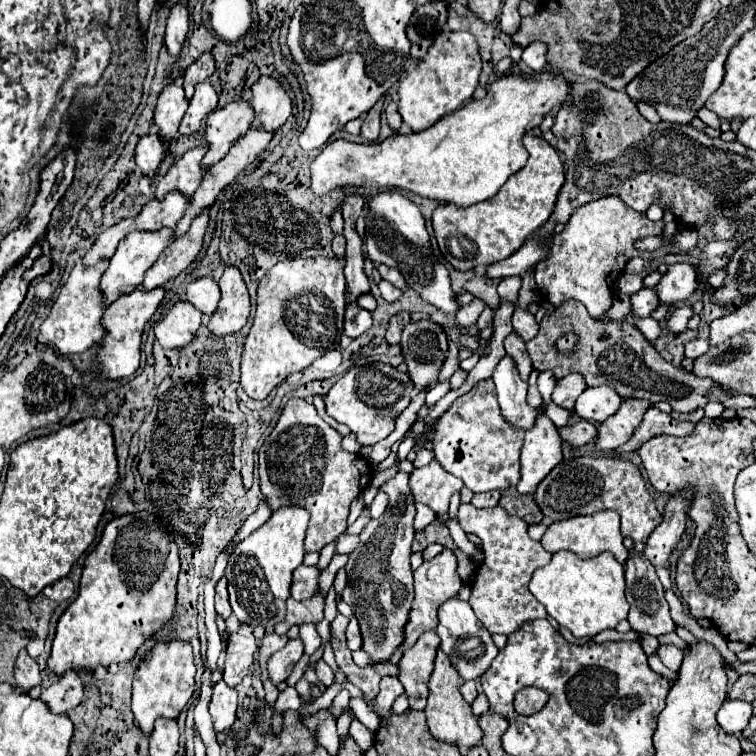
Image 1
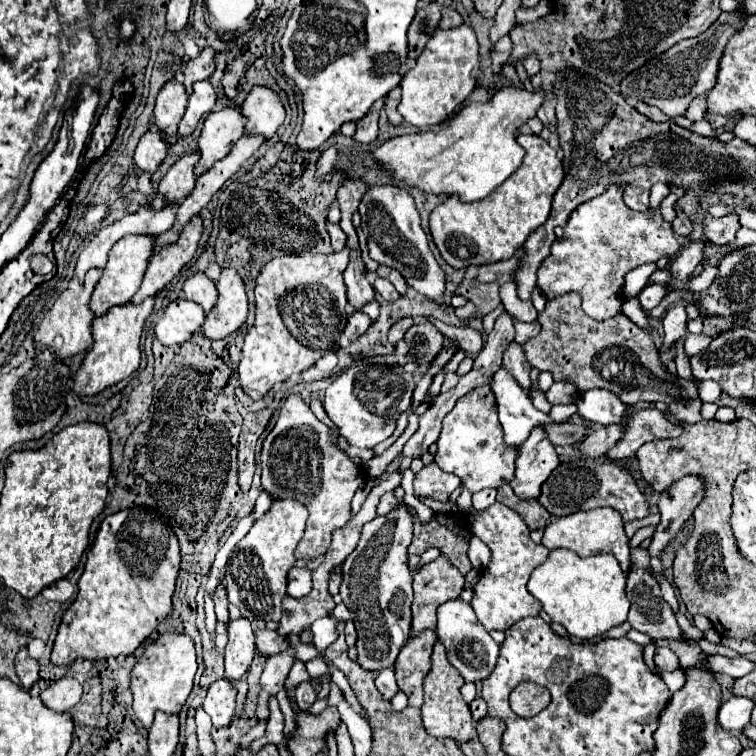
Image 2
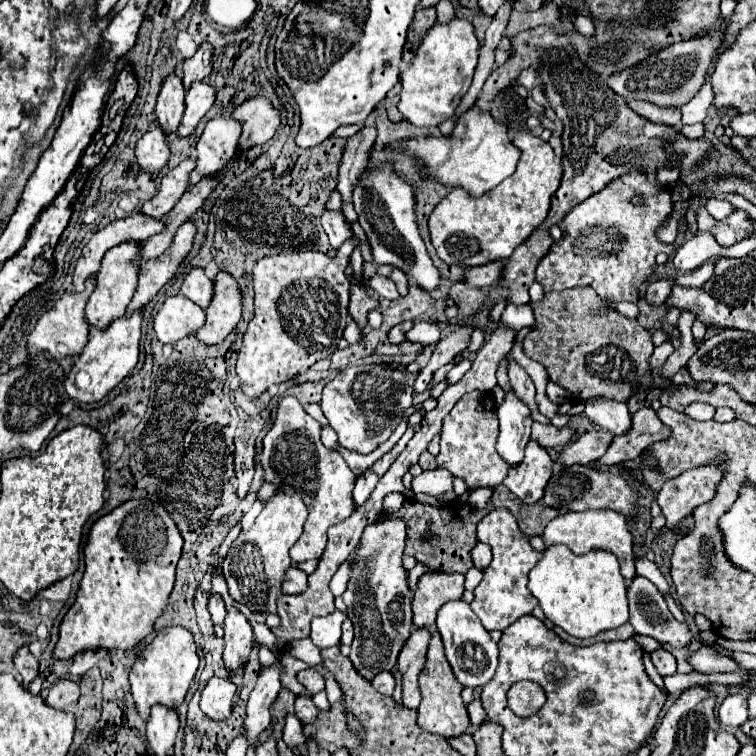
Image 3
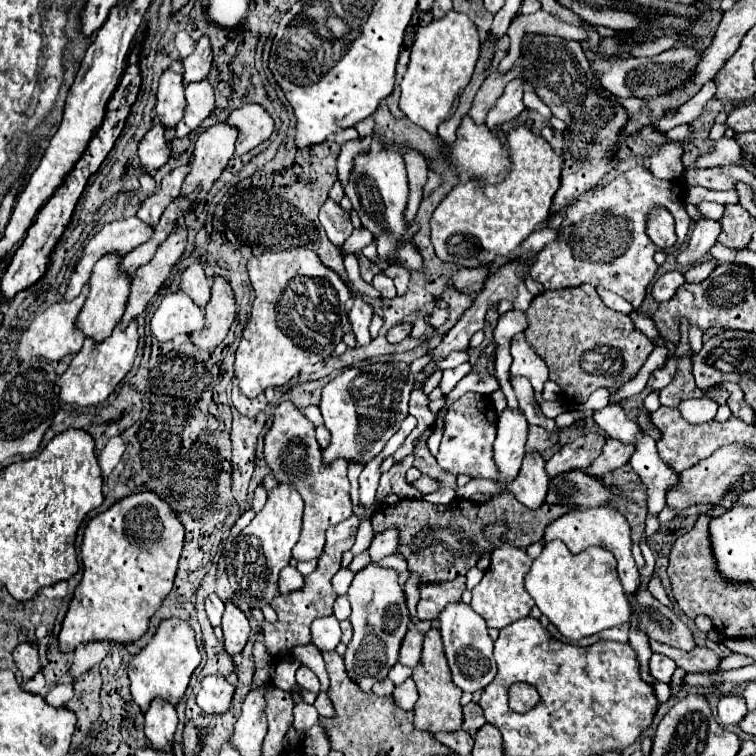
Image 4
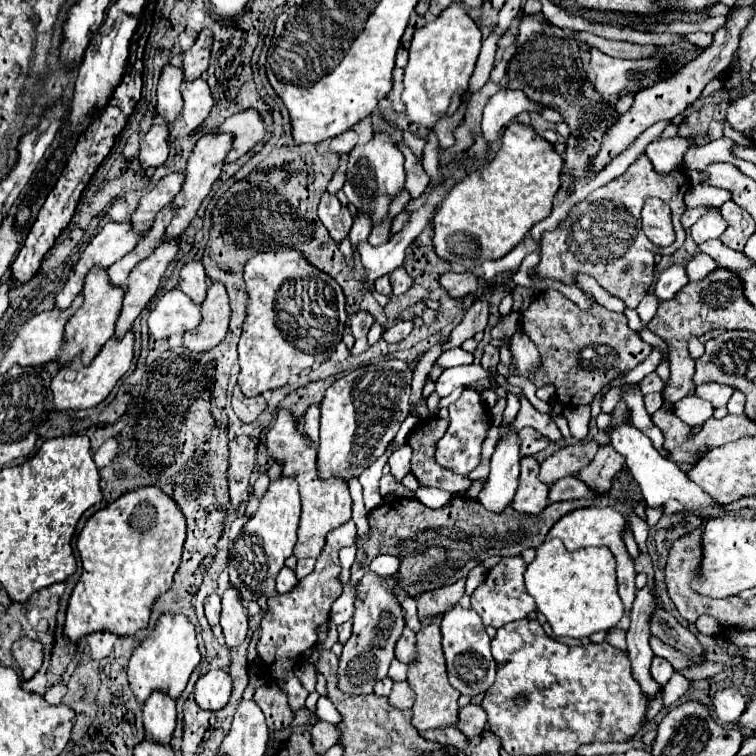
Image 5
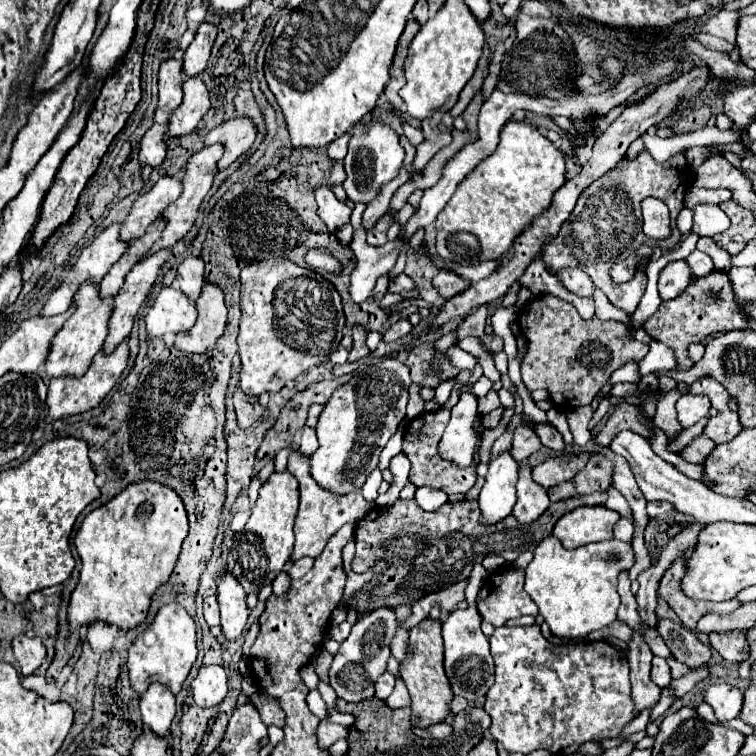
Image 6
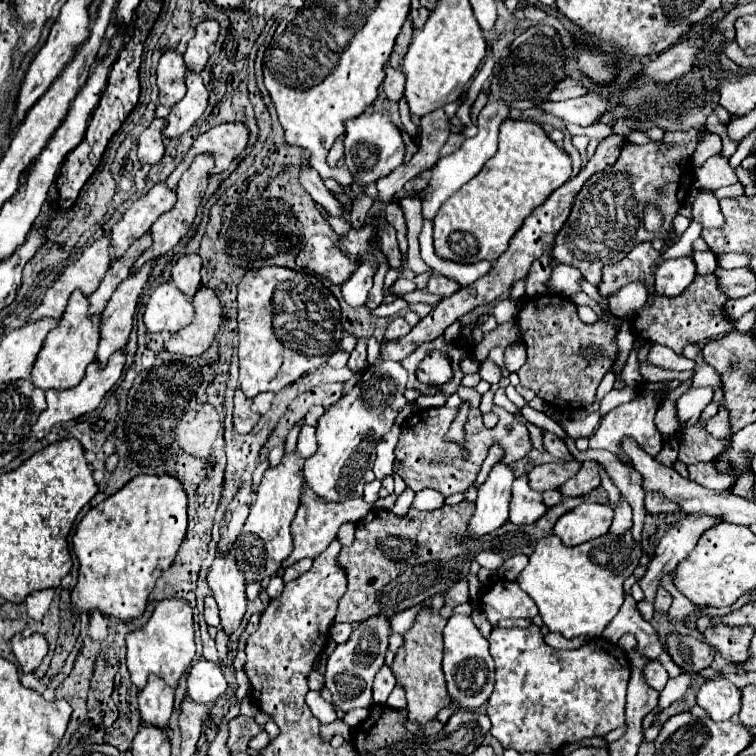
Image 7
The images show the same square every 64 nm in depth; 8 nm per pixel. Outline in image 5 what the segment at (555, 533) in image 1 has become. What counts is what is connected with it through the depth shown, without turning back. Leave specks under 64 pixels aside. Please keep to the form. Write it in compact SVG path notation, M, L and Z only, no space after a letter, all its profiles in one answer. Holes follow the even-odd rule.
M590 506L590 508L580 508L574 510L566 516L562 516L548 532L548 538L560 538L564 542L564 546L568 550L580 550L586 546L608 546L610 552L616 556L618 560L618 588L620 588L620 596L624 598L624 606L626 610L630 610L634 596L636 596L636 570L634 570L634 560L626 550L624 544L624 530L626 530L626 520L620 512L616 512L610 506Z

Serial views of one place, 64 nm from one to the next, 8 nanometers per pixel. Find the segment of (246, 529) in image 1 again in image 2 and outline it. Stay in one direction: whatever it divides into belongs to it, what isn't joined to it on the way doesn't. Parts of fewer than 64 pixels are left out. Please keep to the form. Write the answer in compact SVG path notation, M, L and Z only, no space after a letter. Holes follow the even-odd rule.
M262 492L260 496L258 496L258 500L256 500L256 506L254 506L254 520L260 520L268 510L270 510L270 506L272 506L272 498L266 494L266 492Z

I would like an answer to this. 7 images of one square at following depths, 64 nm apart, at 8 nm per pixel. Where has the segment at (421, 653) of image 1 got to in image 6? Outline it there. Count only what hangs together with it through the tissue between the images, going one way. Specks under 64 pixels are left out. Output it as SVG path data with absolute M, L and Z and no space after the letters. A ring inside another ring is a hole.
M400 628L392 640L392 656L396 660L404 660L408 656L408 630ZM396 682L392 694L386 698L386 704L390 708L410 708L412 700L410 700L408 688L404 688L404 682Z

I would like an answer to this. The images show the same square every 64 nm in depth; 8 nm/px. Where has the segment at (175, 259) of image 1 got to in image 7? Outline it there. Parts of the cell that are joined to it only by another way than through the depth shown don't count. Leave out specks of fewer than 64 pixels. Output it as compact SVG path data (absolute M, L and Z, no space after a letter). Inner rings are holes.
M156 260L144 264L140 270L130 274L108 300L108 304L102 312L100 346L98 346L98 354L96 354L96 360L100 362L100 366L104 366L108 362L112 352L126 346L142 288L148 284L154 264L156 264Z

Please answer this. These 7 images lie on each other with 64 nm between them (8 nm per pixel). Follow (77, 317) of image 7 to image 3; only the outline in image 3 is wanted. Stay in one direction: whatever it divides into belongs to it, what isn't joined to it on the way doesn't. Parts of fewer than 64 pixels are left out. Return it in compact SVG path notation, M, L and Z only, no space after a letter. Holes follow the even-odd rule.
M124 242L116 248L110 248L110 252L102 258L102 268L96 274L96 290L86 304L86 320L90 320L90 324L104 328L116 316L122 316L126 312L126 306L130 304L138 284L140 264L136 264L136 258L140 256L140 246L142 242Z

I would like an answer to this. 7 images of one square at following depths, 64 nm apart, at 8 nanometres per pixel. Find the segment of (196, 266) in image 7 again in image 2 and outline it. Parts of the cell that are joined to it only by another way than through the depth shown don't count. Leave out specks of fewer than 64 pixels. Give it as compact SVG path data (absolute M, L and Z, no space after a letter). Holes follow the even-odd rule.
M202 272L194 274L192 278L188 278L184 282L184 296L196 304L202 306L202 310L208 314L218 300L218 292L216 292L216 284Z

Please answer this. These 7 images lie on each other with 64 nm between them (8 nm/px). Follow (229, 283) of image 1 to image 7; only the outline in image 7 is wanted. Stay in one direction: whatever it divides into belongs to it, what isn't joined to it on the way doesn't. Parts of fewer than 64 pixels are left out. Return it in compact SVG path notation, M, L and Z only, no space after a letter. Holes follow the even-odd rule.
M202 286L194 296L196 316L188 328L174 332L166 342L166 350L182 356L200 356L214 342L224 320L224 308L212 288Z

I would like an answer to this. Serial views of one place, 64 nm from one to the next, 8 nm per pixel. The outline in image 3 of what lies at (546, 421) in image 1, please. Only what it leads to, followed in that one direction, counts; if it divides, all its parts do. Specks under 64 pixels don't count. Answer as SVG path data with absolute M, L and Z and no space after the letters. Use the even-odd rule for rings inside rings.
M530 440L526 444L524 460L510 468L504 486L522 502L534 504L542 498L544 486L552 476L552 468L554 460L550 458L550 452L542 444L536 444L536 440Z

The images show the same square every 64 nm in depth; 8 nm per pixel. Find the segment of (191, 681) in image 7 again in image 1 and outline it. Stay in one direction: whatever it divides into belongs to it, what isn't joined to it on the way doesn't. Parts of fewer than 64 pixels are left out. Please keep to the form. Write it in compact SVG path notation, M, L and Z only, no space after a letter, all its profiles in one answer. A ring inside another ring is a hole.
M222 680L214 684L214 694L210 700L210 714L214 722L214 732L228 732L236 720L238 694L234 688L228 688Z

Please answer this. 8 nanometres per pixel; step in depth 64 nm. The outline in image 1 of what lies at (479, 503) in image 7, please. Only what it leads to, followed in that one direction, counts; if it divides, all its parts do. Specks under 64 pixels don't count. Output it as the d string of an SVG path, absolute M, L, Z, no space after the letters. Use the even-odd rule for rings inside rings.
M504 356L498 362L492 380L496 384L498 404L506 420L528 430L532 426L532 420L536 420L538 410L526 404L526 382L520 378L516 362L510 356Z

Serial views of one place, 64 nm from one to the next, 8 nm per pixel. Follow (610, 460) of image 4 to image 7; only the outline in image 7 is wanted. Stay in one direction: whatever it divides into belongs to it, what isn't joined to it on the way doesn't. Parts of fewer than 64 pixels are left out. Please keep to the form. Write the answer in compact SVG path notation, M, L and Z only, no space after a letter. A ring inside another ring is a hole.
M588 460L582 464L582 468L578 470L578 474L574 478L570 478L564 486L560 486L560 490L566 492L566 496L584 496L590 494L594 488L600 486L600 472L604 470L604 466L596 460Z

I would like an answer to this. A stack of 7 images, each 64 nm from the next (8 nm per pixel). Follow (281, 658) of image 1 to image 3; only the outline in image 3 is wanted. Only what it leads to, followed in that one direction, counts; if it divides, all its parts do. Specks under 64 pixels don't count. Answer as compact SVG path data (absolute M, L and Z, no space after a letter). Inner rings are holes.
M280 662L262 668L256 688L250 694L246 710L248 714L244 718L244 734L248 736L250 744L256 744L260 732L270 724L270 704L278 698L278 692L282 690L282 672L284 666Z

